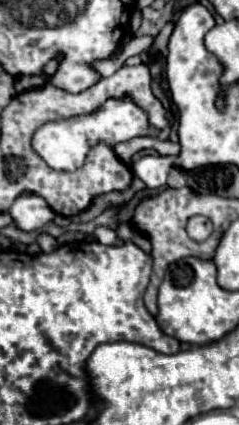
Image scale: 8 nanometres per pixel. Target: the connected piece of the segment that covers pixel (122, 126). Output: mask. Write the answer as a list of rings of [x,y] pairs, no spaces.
[[[109,99],[97,113],[81,117],[81,119],[63,119],[41,125],[33,135],[33,149],[49,163],[49,167],[61,171],[73,171],[85,163],[87,151],[99,143],[105,141],[111,147],[119,141],[129,141],[139,135],[151,135],[155,133],[153,127],[149,127],[145,111],[141,111],[131,99]]]

